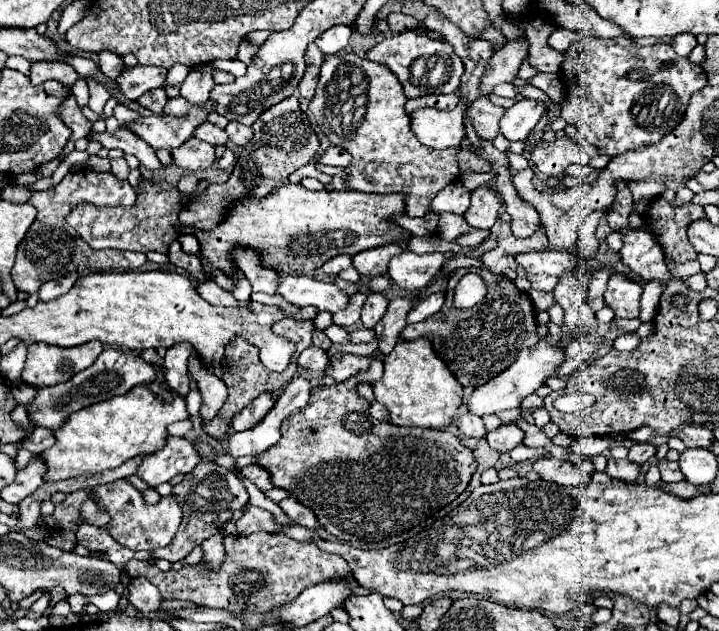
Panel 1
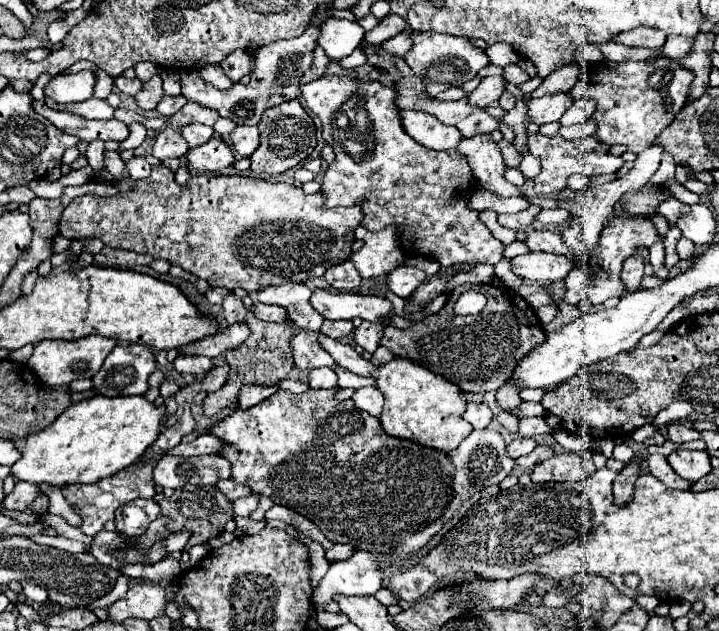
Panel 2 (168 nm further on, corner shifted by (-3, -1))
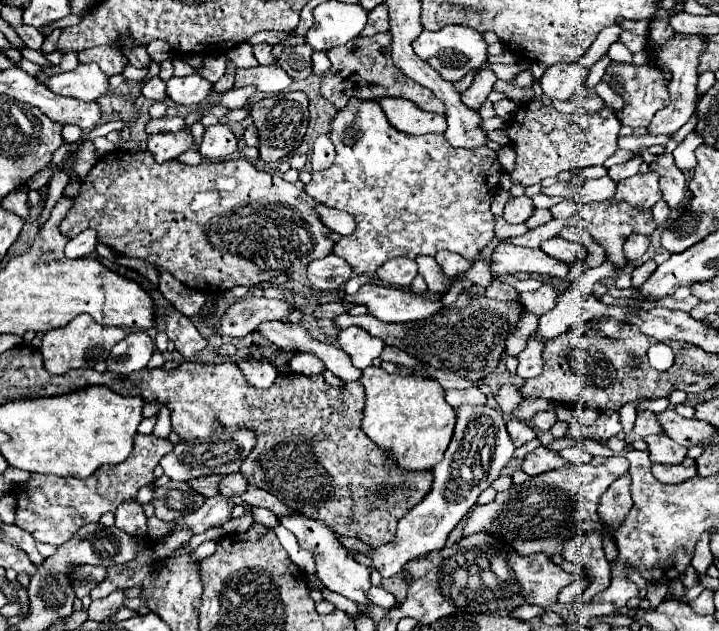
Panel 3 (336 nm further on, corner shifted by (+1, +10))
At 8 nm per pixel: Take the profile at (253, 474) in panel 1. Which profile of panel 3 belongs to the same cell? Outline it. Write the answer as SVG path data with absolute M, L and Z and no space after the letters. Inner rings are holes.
M209 474L209 476L201 476L201 478L195 478L195 480L189 480L189 486L199 492L203 498L211 498L211 496L217 496L219 490L219 482L221 482L223 476L219 474Z

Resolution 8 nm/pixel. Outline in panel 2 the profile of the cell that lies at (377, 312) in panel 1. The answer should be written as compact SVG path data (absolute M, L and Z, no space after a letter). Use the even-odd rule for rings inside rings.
M363 321L357 329L355 329L355 343L361 345L365 351L373 353L379 347L379 339L383 337L383 327L387 323L367 323Z

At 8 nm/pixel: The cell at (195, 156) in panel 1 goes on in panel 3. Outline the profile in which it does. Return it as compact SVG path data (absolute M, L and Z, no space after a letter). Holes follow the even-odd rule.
M227 124L207 126L203 134L203 142L199 146L199 152L203 154L203 158L219 160L233 154L235 150L237 150L237 138Z

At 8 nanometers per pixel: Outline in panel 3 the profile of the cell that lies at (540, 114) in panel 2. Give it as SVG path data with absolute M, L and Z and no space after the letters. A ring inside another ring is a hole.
M579 62L553 64L545 70L541 78L543 94L549 96L551 100L569 100L581 88L587 76L589 76L589 70Z

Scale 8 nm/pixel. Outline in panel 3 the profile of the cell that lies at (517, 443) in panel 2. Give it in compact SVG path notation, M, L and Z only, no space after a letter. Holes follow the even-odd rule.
M515 418L507 422L507 432L509 432L509 436L511 436L511 440L517 448L535 438L535 430L529 424L525 424L521 420L515 420Z

